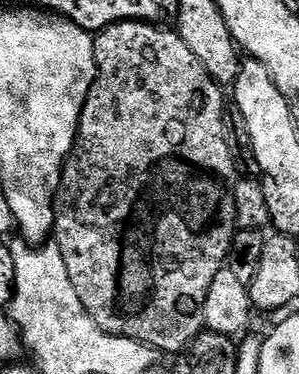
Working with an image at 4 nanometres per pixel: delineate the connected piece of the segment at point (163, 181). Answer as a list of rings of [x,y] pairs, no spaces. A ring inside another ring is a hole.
[[[127,21],[114,23],[110,27],[97,32],[94,48],[96,49],[96,81],[88,93],[88,101],[84,101],[84,109],[78,126],[78,136],[70,155],[66,159],[66,167],[62,171],[62,180],[54,193],[54,230],[52,241],[60,249],[60,257],[64,257],[64,265],[68,269],[68,278],[72,280],[72,289],[76,289],[76,297],[80,297],[80,305],[96,321],[96,325],[107,335],[128,337],[132,341],[140,341],[153,347],[155,352],[174,351],[181,353],[190,346],[190,342],[204,330],[202,314],[204,301],[208,297],[208,289],[212,289],[212,281],[216,273],[220,273],[230,258],[230,246],[236,234],[236,185],[239,181],[238,170],[232,161],[232,149],[228,149],[228,137],[224,133],[224,113],[228,106],[222,100],[223,88],[208,77],[208,69],[200,65],[196,53],[184,45],[177,30],[169,26],[145,21]]]

